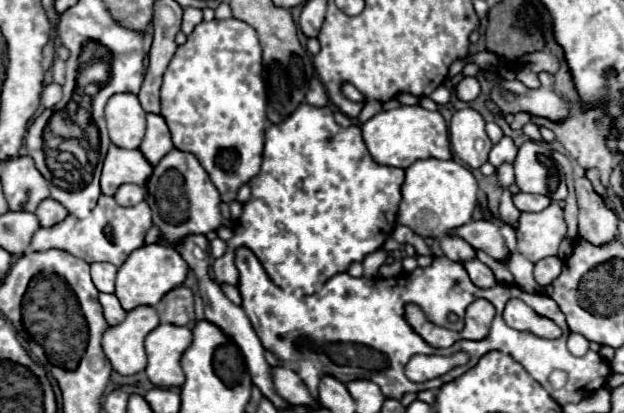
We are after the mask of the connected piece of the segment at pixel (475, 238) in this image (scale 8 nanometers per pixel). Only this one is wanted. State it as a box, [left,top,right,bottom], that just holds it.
[449,219,509,261]

